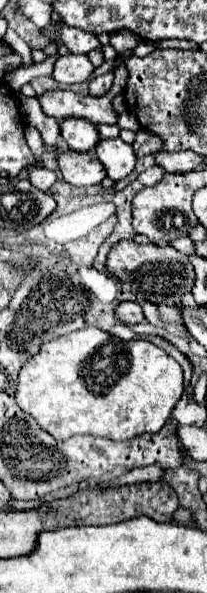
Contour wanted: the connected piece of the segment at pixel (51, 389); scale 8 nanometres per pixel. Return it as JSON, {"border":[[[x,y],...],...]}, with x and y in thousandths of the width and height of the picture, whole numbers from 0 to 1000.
{"border":[[[425,551],[232,575],[87,636],[77,676],[261,740],[454,734],[551,744],[773,727],[889,663],[879,619],[792,589],[696,572],[589,575]]]}

